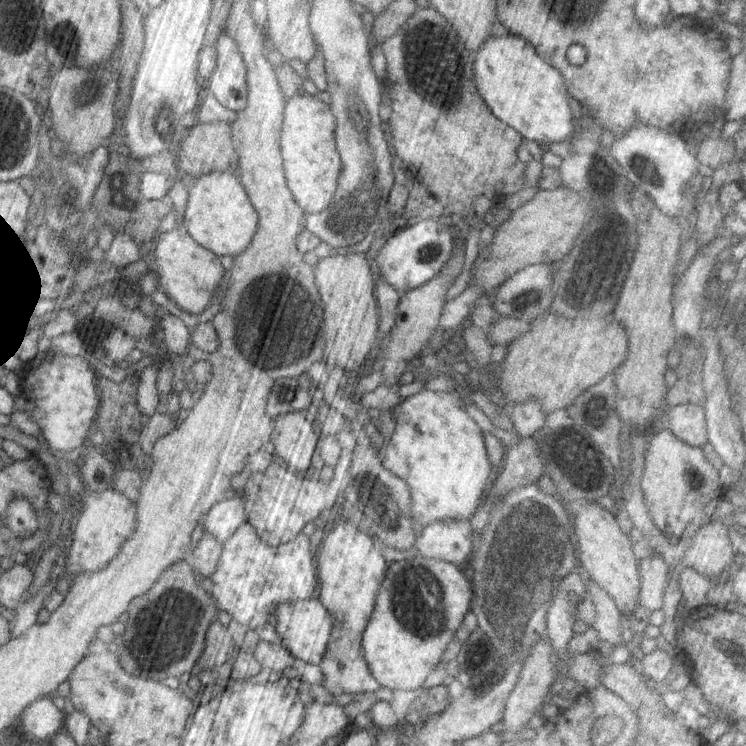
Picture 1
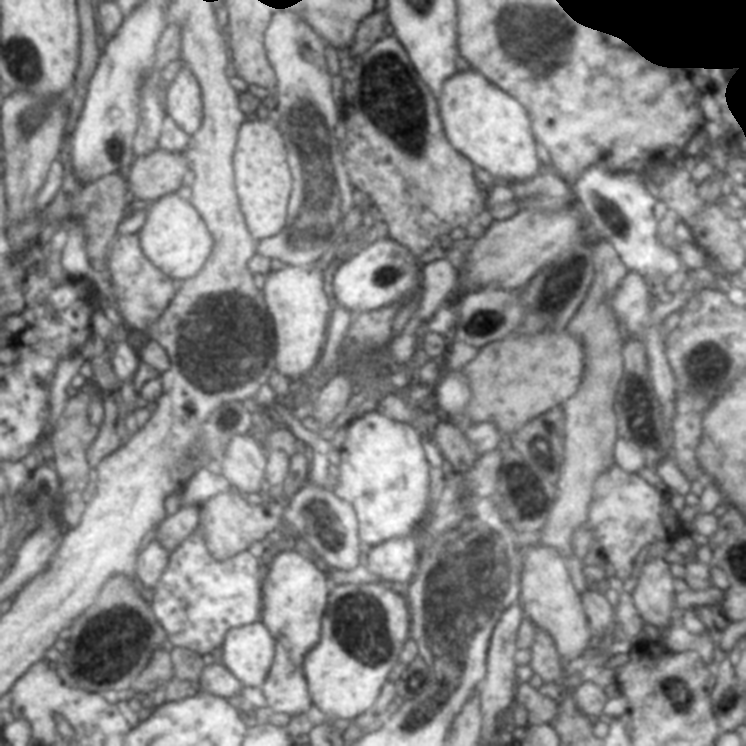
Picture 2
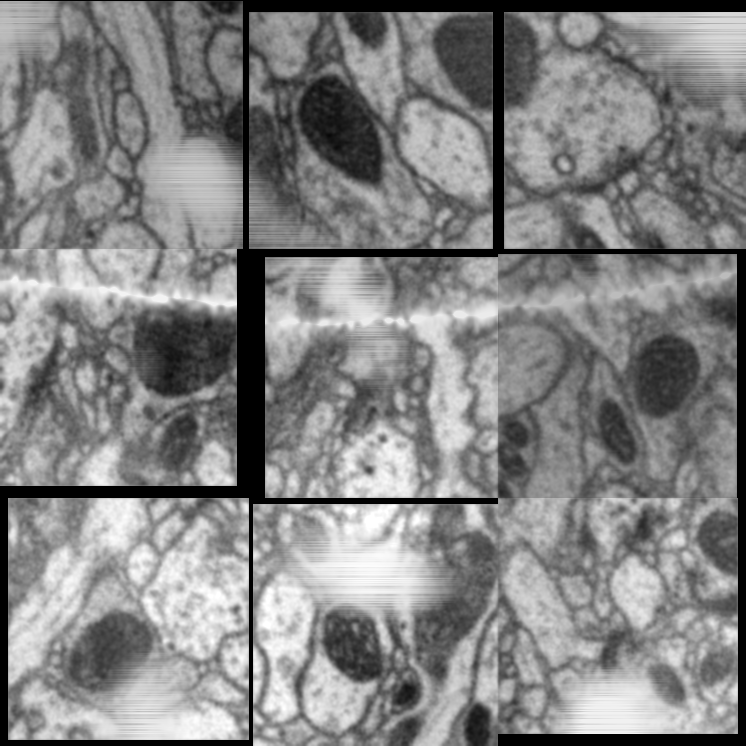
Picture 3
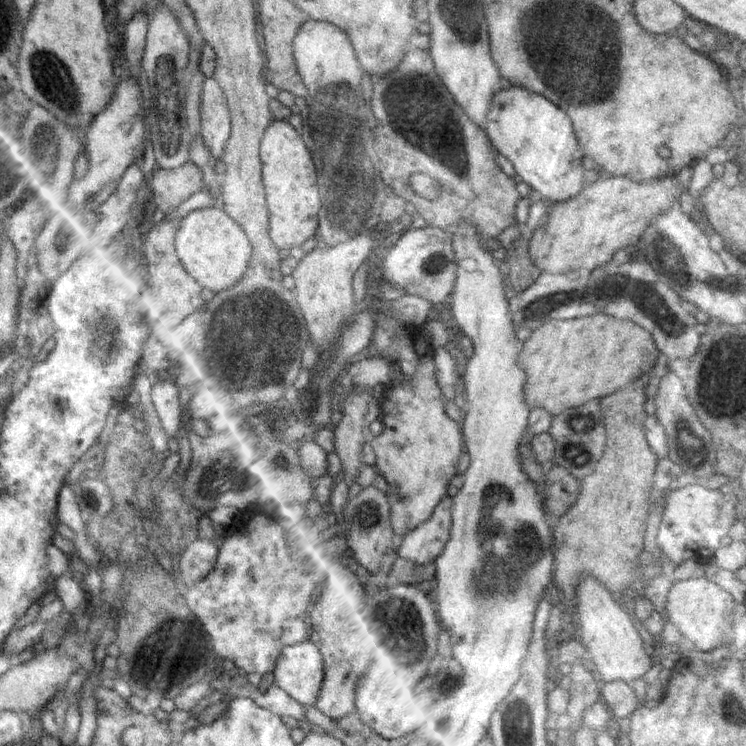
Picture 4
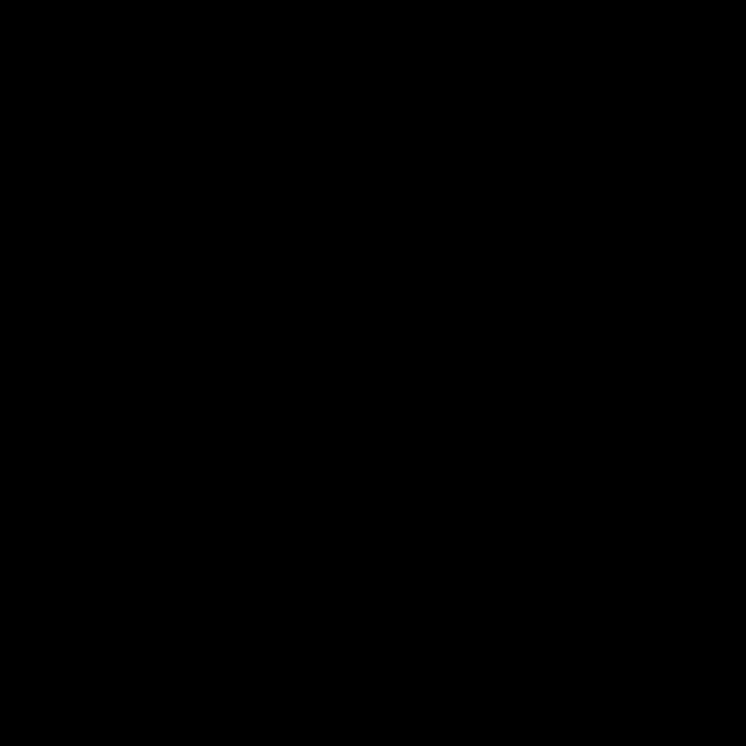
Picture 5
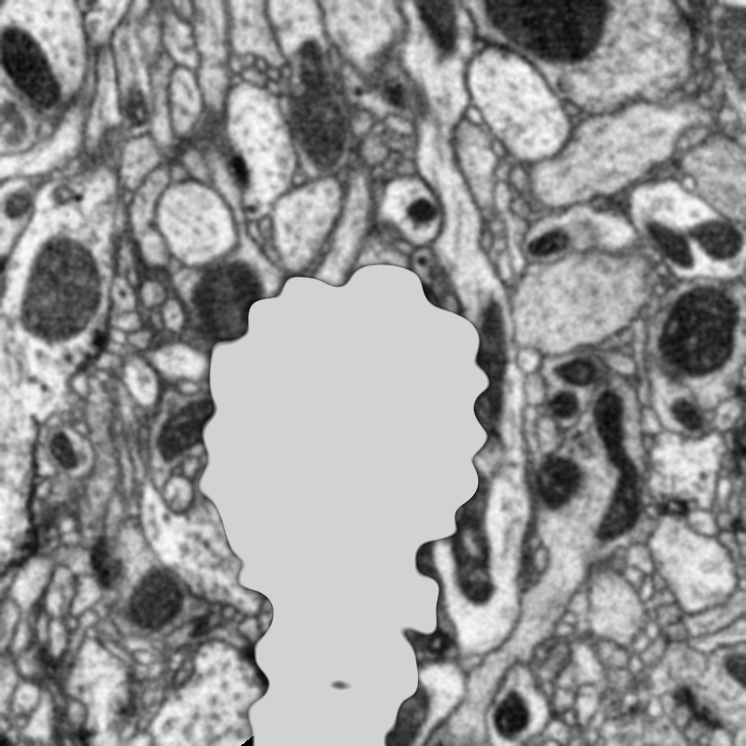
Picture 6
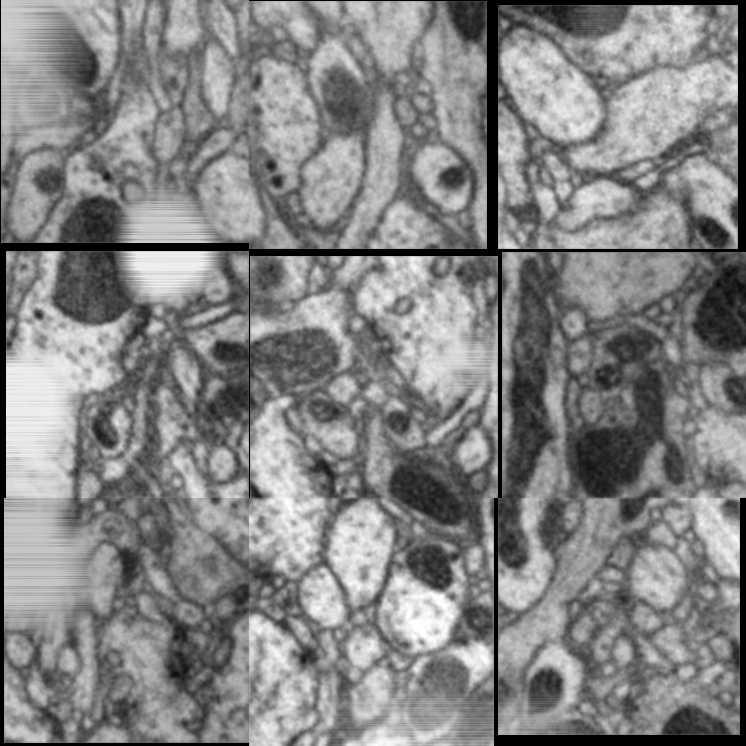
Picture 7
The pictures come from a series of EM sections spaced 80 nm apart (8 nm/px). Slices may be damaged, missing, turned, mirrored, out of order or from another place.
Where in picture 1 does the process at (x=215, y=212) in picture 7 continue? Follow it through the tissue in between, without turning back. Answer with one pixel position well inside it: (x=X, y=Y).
(x=219, y=216)

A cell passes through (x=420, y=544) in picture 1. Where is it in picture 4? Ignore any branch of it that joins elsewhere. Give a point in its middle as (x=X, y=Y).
(x=421, y=546)

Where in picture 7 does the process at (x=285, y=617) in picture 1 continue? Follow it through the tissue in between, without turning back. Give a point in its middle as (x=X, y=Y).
(x=321, y=598)

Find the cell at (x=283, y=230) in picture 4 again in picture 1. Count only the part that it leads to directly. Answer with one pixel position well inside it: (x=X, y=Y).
(x=313, y=165)

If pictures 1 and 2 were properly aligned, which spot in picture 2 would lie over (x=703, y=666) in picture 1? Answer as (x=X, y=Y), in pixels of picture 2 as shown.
(x=643, y=700)

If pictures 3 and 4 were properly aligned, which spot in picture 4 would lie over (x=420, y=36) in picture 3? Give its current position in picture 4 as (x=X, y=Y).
(x=507, y=20)

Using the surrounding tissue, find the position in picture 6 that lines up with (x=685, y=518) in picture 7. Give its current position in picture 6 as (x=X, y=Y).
(x=651, y=562)

